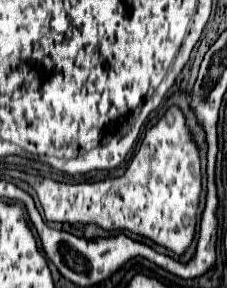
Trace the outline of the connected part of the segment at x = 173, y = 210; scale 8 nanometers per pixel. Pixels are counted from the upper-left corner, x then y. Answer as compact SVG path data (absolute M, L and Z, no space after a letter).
M171 106L161 120L145 132L139 150L121 178L107 178L91 184L65 184L53 178L33 178L31 186L39 196L45 218L51 222L97 224L111 232L129 230L181 256L191 246L197 228L201 196L199 146L189 132L181 108Z

